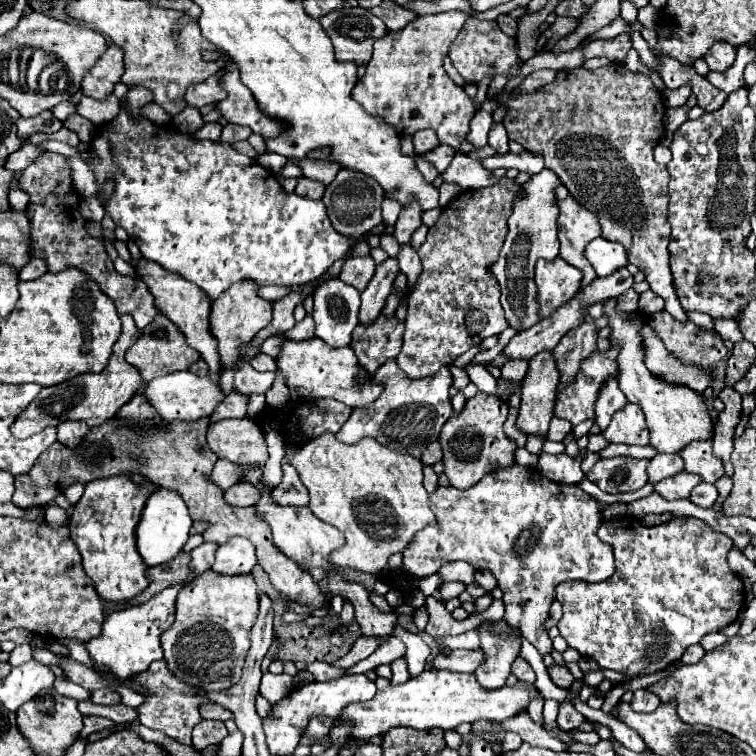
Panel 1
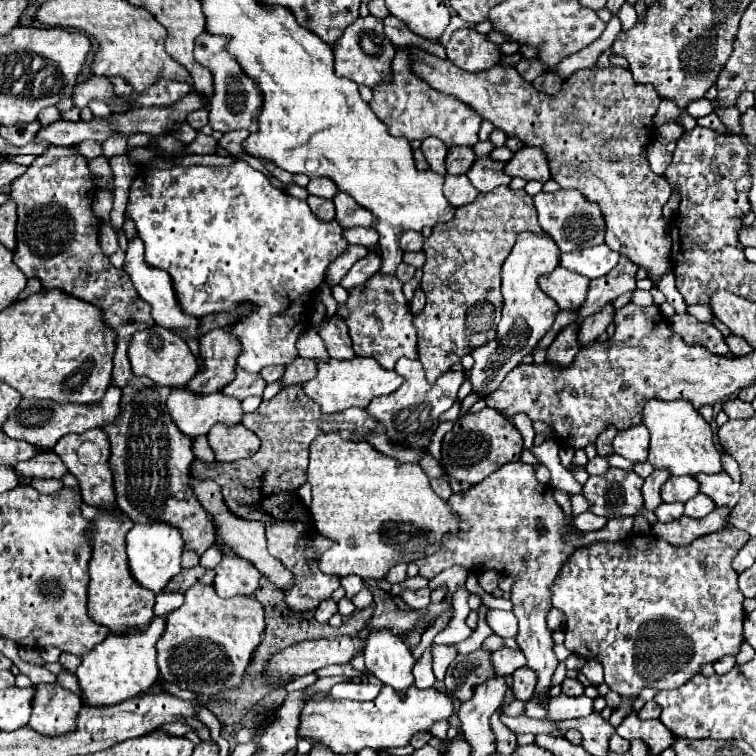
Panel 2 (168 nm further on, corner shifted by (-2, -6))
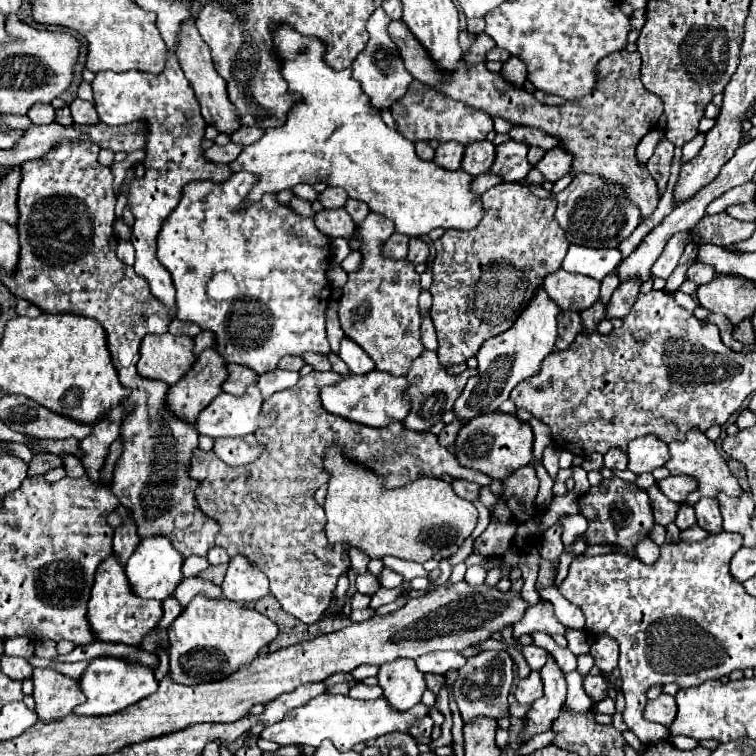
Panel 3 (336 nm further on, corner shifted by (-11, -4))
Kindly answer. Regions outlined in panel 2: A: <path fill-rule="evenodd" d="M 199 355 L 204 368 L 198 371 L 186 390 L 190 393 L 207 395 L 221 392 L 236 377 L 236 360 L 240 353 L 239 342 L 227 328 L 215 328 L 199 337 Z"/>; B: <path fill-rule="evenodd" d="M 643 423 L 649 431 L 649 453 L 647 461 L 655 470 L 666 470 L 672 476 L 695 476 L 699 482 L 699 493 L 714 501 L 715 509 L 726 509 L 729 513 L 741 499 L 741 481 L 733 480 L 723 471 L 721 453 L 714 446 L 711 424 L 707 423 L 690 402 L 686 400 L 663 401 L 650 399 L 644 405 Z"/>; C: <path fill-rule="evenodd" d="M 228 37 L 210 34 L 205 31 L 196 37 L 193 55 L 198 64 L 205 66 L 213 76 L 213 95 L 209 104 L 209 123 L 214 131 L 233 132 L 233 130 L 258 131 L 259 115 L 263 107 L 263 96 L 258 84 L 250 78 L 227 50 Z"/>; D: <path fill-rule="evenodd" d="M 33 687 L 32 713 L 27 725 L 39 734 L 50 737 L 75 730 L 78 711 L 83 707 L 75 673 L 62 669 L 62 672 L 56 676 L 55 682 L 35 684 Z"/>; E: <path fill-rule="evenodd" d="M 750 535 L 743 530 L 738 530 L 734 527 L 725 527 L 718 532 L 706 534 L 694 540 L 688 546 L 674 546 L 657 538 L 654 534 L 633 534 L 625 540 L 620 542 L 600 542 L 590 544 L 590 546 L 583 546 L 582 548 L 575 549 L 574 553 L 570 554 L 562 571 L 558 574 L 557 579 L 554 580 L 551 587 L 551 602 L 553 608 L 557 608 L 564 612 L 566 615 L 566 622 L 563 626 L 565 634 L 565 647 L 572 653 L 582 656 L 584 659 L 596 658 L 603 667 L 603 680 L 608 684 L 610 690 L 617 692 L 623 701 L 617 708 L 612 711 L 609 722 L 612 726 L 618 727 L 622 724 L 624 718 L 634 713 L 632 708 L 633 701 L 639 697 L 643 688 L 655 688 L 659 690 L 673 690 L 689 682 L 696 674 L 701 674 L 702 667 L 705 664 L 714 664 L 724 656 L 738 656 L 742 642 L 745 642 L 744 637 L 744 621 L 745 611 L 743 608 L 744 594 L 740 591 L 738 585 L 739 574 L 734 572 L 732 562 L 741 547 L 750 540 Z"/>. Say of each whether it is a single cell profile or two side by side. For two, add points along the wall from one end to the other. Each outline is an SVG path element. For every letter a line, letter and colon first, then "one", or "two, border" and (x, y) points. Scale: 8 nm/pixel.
A: one
B: two, border (722, 471), (717, 473), (701, 472), (695, 477)
C: one
D: two, border (56, 679), (62, 686), (80, 695)
E: one

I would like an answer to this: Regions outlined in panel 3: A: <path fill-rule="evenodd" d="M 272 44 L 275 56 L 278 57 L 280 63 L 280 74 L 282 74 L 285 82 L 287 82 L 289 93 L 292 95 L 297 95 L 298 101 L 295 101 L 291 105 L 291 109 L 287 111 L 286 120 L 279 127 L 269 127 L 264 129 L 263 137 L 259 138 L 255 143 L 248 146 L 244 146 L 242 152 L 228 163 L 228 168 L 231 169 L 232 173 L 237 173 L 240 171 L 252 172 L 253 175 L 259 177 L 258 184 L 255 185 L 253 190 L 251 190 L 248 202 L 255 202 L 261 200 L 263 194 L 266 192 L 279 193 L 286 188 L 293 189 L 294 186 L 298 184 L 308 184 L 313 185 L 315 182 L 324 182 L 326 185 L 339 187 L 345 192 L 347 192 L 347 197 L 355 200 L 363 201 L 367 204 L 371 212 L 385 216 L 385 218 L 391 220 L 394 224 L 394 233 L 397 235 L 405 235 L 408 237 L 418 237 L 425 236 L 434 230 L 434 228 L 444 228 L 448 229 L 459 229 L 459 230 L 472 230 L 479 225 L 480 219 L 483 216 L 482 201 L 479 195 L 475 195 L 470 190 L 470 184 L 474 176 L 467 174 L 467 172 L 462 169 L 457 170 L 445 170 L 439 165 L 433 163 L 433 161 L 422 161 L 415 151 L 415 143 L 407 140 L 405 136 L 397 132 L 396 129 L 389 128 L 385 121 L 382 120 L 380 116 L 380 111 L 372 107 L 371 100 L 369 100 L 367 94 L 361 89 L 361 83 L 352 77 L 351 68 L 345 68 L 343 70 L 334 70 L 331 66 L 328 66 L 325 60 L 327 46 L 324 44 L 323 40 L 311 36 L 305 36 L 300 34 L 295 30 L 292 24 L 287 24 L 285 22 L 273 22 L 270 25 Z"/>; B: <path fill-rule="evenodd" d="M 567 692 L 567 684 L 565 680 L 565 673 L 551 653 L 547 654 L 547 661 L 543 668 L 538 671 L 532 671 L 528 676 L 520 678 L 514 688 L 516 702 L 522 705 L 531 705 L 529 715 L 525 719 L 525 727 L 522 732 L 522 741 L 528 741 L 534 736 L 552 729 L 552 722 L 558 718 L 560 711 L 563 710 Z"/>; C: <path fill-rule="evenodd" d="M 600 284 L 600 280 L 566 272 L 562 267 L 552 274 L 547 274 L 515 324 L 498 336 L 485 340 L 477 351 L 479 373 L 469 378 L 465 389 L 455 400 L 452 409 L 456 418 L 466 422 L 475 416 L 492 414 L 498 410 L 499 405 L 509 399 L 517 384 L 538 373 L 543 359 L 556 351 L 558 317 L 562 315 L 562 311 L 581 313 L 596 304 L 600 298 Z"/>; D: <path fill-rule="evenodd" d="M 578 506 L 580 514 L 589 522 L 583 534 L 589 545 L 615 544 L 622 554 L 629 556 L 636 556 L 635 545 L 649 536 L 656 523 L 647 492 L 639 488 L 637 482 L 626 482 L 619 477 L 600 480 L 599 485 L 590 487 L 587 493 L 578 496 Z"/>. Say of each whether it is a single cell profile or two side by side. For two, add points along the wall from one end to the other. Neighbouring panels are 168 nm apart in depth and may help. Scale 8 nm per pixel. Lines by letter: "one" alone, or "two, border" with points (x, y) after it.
A: one
B: two, border (538, 670), (543, 685), (543, 692), (530, 704)
C: two, border (542, 285), (546, 293), (562, 310)
D: one

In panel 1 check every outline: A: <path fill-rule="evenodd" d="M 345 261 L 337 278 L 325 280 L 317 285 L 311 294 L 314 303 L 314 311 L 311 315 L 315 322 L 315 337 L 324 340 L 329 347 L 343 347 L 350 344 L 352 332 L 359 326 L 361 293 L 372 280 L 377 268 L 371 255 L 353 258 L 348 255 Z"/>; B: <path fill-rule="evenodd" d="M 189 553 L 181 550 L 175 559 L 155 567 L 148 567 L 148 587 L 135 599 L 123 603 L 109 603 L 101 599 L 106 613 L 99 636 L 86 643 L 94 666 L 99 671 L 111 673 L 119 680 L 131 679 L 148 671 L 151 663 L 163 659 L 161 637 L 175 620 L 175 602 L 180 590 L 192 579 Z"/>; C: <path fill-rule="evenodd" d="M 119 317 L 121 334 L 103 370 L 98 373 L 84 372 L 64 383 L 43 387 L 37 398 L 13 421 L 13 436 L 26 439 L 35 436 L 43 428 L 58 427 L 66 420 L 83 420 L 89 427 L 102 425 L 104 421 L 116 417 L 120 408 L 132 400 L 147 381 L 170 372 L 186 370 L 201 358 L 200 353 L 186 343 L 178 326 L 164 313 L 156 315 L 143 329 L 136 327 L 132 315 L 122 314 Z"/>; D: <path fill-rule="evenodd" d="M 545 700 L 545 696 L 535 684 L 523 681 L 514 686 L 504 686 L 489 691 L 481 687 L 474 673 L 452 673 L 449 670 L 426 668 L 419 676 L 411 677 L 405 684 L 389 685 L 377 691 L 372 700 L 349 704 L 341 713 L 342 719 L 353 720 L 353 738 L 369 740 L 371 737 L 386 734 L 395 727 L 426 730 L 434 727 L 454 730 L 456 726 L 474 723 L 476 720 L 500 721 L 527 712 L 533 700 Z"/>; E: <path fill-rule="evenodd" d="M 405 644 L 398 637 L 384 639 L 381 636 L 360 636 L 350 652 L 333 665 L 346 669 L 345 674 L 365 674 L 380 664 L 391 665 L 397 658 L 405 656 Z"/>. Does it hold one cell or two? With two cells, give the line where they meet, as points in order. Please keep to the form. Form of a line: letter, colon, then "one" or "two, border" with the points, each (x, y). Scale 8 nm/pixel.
A: two, border (337, 278), (339, 277), (350, 283), (361, 292)
B: two, border (187, 582), (183, 580), (168, 585), (143, 603), (110, 610), (106, 614)
C: two, border (142, 329), (139, 336), (125, 352), (124, 357), (139, 372), (145, 382)
D: one
E: two, border (384, 639), (375, 650), (346, 670)

